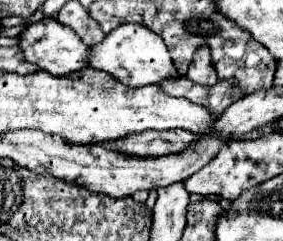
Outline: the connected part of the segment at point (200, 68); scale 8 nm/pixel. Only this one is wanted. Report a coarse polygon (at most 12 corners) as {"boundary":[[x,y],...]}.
{"boundary":[[207,45],[195,51],[187,79],[213,87],[217,73]]}

